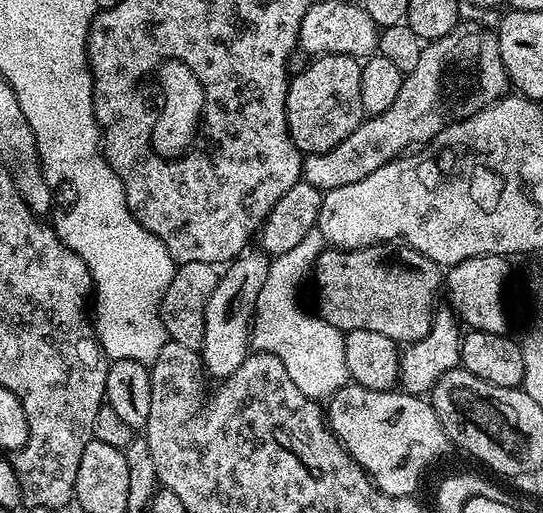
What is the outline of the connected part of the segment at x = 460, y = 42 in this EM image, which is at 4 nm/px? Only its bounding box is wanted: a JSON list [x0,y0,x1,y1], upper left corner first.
[302,22,508,193]

